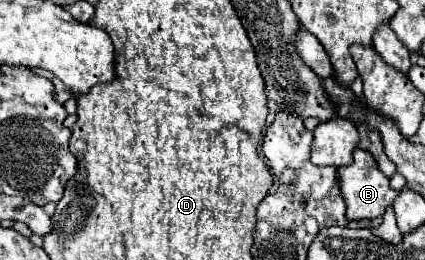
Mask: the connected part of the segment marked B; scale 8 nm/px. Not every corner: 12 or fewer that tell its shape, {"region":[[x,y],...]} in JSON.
{"region":[[372,154],[338,168],[348,220],[372,220],[400,194]]}

